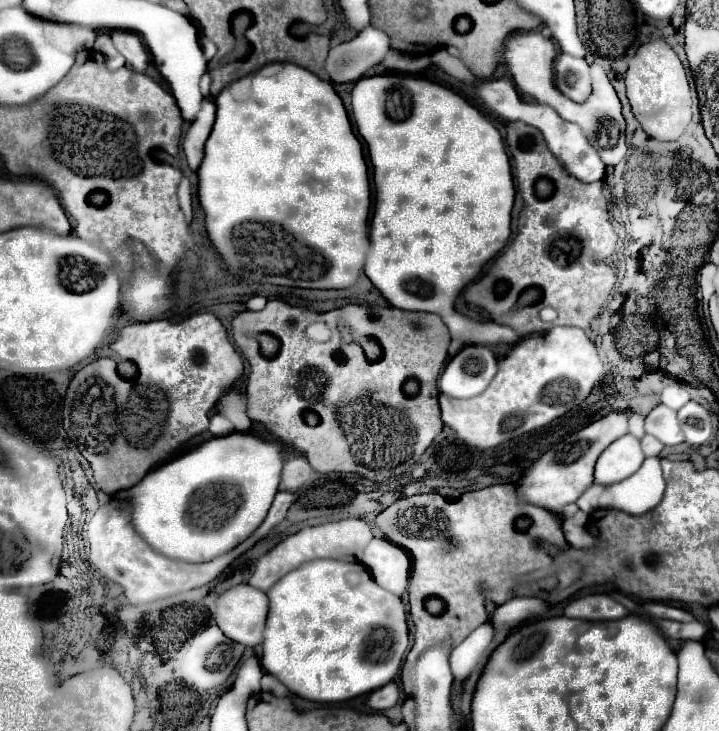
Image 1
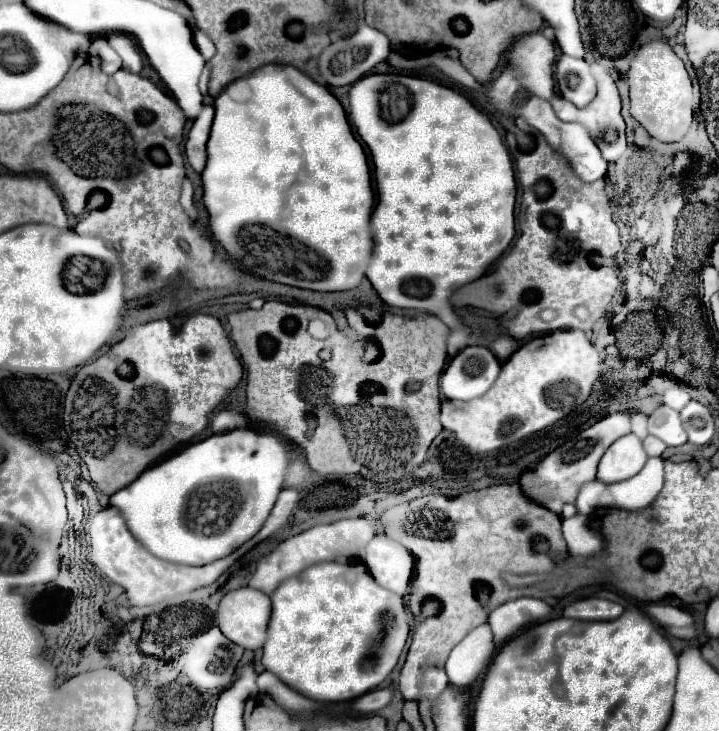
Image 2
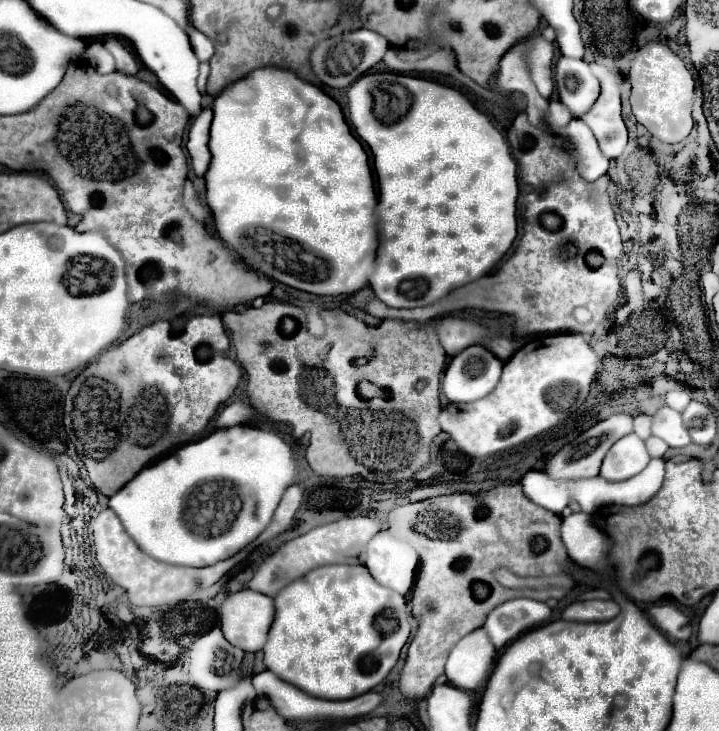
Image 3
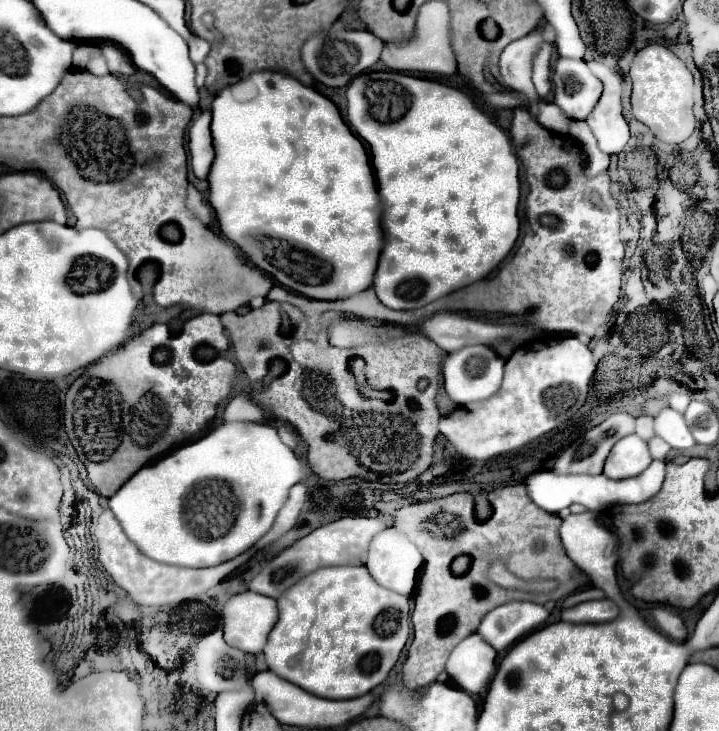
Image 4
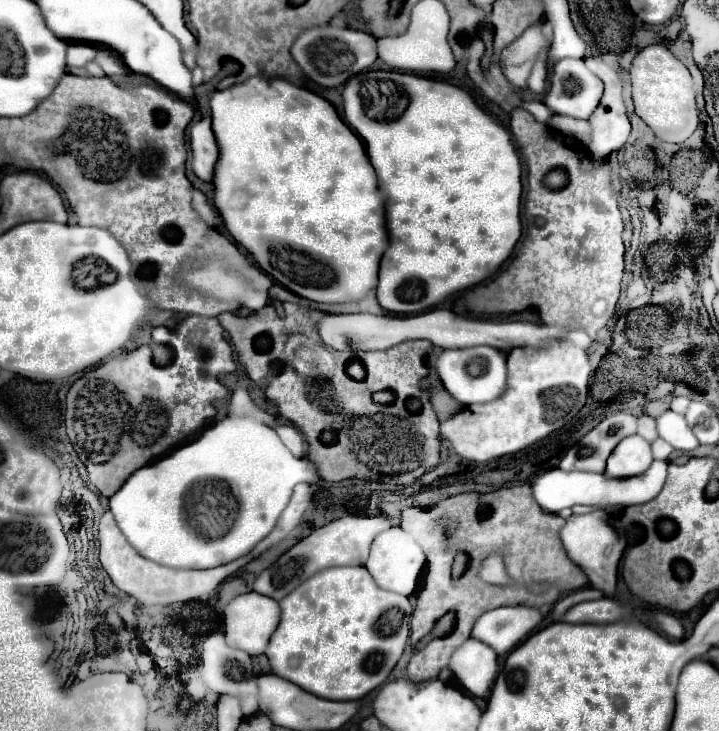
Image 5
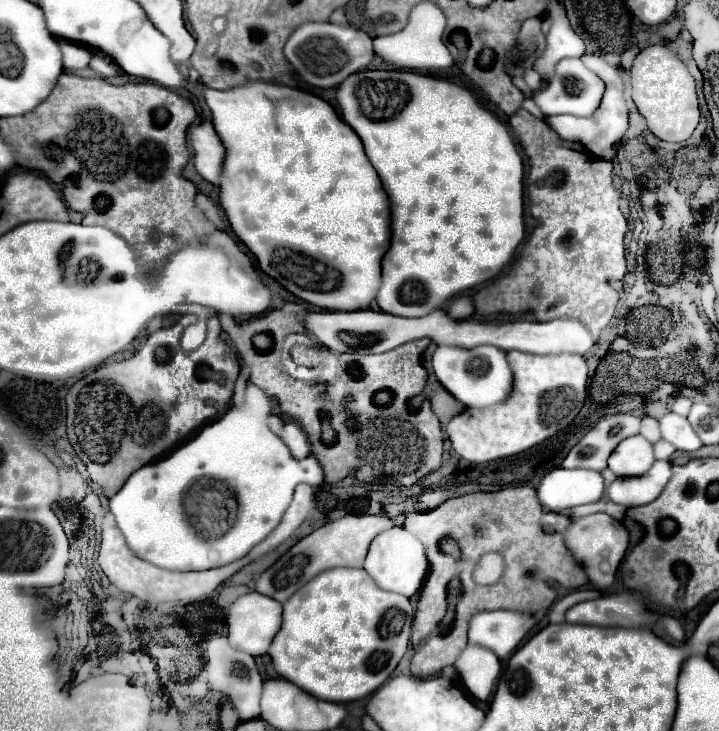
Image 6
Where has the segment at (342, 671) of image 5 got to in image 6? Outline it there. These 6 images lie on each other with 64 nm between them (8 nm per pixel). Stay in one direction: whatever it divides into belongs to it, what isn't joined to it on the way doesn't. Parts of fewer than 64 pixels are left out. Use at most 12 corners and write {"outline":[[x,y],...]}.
{"outline":[[362,568],[284,602],[274,670],[328,702],[380,688],[414,608]]}

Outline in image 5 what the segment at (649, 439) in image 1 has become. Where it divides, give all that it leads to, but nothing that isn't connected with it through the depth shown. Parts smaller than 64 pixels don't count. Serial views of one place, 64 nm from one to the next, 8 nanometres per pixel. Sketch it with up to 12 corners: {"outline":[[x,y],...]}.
{"outline":[[660,438],[652,442],[652,456],[668,460],[672,446]]}

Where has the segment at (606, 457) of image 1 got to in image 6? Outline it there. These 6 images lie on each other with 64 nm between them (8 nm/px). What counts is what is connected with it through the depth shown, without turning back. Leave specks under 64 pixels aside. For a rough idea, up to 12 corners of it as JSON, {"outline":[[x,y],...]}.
{"outline":[[632,436],[616,446],[608,468],[640,476],[654,464],[652,444]]}

